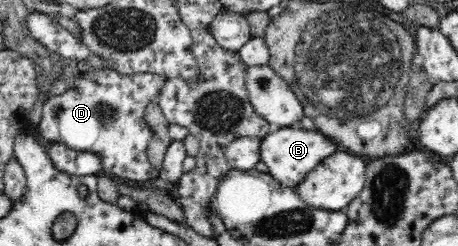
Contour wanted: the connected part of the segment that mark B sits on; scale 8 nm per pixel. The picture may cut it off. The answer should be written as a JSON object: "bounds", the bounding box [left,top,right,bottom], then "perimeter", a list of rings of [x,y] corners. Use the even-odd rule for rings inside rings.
{"bounds":[261,126,339,189],"perimeter":[[[293,126],[276,127],[261,139],[261,161],[268,166],[269,173],[278,183],[295,189],[313,168],[338,151],[336,144],[339,146],[338,140],[319,130],[296,129]]]}

